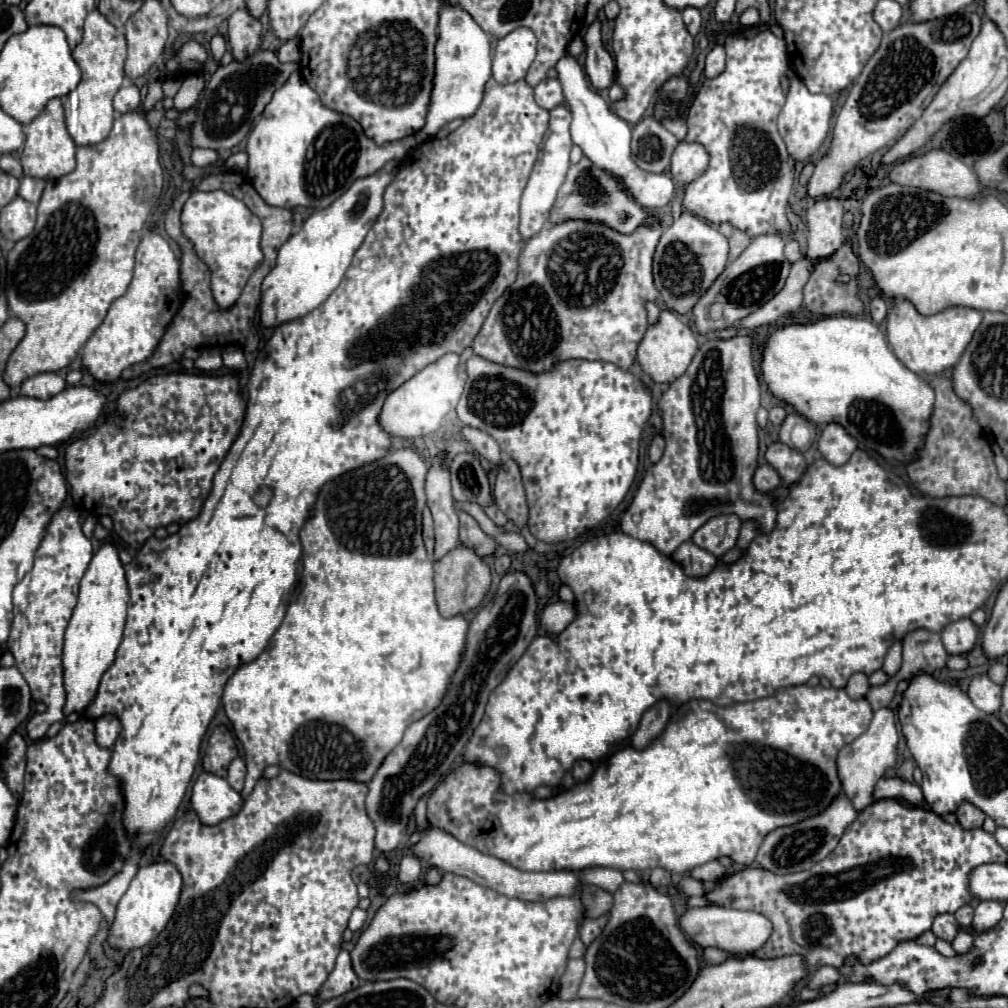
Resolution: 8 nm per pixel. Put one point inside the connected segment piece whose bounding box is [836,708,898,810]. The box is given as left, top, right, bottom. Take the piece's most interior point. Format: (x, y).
(860, 764)

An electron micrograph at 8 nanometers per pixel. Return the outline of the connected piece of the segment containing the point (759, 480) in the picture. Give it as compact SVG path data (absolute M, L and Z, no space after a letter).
M764 464L764 466L760 466L760 468L756 470L754 486L756 486L758 490L772 492L774 488L778 488L778 484L780 484L780 476L778 476L778 472L776 472L772 466Z

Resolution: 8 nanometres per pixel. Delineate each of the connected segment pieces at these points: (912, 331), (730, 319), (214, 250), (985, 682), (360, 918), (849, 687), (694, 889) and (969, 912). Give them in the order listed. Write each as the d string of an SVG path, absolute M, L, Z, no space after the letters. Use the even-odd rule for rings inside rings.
M896 300L896 304L888 312L886 322L886 336L890 346L894 348L896 358L916 374L936 376L956 366L960 354L964 354L968 342L972 340L972 334L982 322L982 312L964 306L950 306L938 314L922 316L908 300Z
M762 234L754 238L750 246L734 262L726 266L726 270L718 276L718 280L712 284L712 288L700 298L700 302L694 308L696 326L700 334L708 334L710 330L736 324L738 320L748 316L754 308L760 308L782 290L790 270L784 246L786 240L780 234Z
M222 190L196 192L184 204L182 228L184 234L192 240L196 254L212 270L212 292L218 306L230 308L238 300L252 270L262 262L260 218L254 216L242 200L236 200Z
M986 674L976 676L970 686L968 686L968 696L970 700L984 712L988 714L996 714L1000 710L1000 696L1002 696L1002 688L998 684L994 684Z
M354 908L352 916L350 916L350 924L348 924L348 928L350 928L352 932L358 932L358 930L362 928L364 920L366 920L366 910L360 910L360 908Z
M858 672L858 674L854 674L854 676L848 680L848 684L846 684L846 694L848 694L852 700L860 700L860 698L866 696L868 688L870 688L868 678Z
M684 876L684 894L686 896L702 896L704 886L700 880L694 880L692 876Z
M962 906L956 914L954 914L954 918L958 920L958 924L962 926L962 928L968 928L970 924L972 924L972 916L974 916L974 908L972 906Z

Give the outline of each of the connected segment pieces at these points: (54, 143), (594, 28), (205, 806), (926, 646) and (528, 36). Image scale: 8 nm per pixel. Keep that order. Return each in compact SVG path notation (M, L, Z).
M52 98L46 104L46 108L34 118L34 122L26 126L26 144L24 144L20 162L24 168L24 176L42 178L42 180L60 178L76 168L76 142L66 130L64 108L60 98Z
M600 20L592 22L588 26L588 32L584 36L584 44L586 44L586 62L584 62L584 70L588 74L588 80L592 82L592 86L596 90L606 90L612 86L614 82L614 60L610 56L610 52L606 50L606 46L602 44L602 36L600 36Z
M202 772L192 786L192 808L204 824L218 824L242 808L242 796L232 786L210 772Z
M922 628L912 630L902 638L902 646L904 646L904 660L896 674L898 680L908 680L918 670L932 674L934 670L946 666L948 654L942 646L940 634L936 632L922 630Z
M516 28L508 36L498 40L494 62L492 62L492 78L498 84L512 84L526 76L530 64L536 56L536 36L528 28Z

